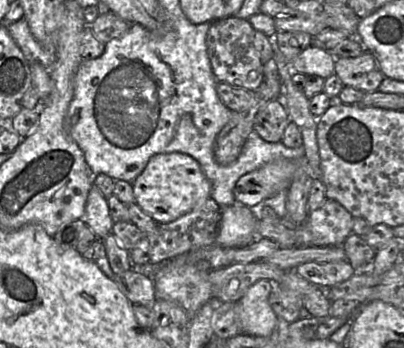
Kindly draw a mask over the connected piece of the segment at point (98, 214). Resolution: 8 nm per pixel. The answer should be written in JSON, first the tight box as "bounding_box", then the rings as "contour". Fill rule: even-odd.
{"bounding_box":[84,184,114,240],"contour":[[[94,184],[88,193],[84,221],[99,240],[103,240],[111,233],[114,224],[109,213],[107,198]]]}

